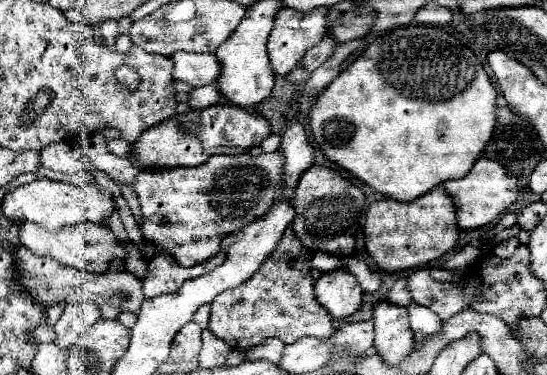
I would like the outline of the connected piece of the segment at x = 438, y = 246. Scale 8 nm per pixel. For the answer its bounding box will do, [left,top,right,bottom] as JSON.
[365,186,457,272]

